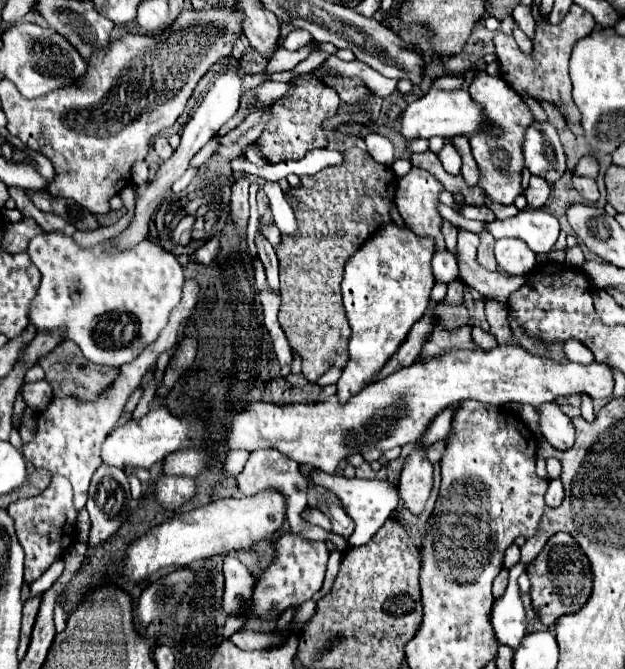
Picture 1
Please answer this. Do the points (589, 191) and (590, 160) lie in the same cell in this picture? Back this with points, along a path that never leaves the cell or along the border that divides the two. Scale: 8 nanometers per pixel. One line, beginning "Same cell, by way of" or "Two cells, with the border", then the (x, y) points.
Two cells, with the border (573, 171), (574, 174), (576, 174), (577, 176), (586, 176), (587, 178), (596, 179)

